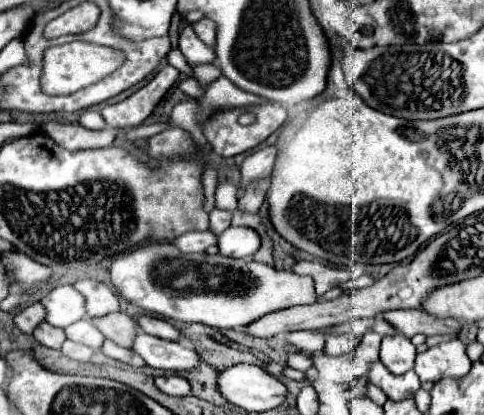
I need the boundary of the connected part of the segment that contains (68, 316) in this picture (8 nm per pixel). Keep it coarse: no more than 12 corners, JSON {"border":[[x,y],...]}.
{"border":[[72,287],[52,289],[46,321],[66,327],[84,319],[84,297]]}

